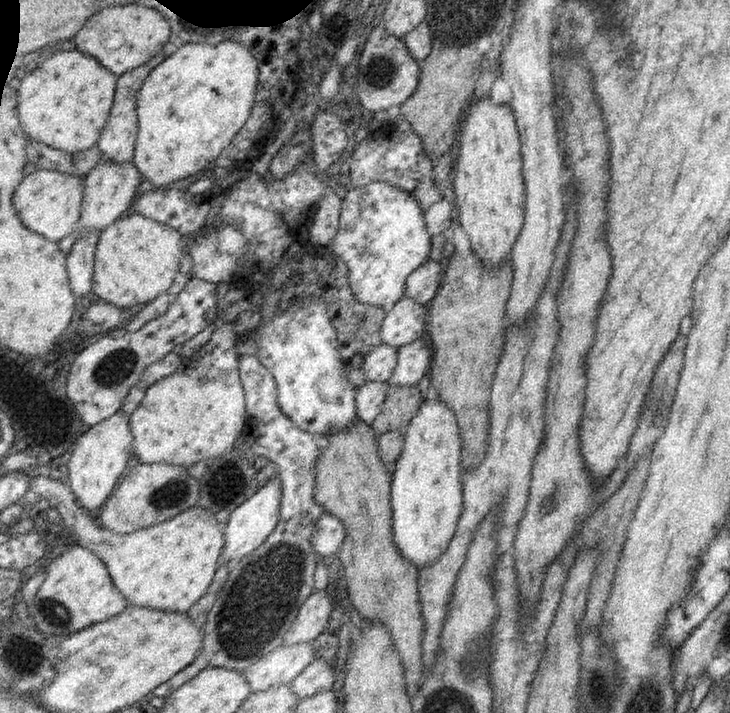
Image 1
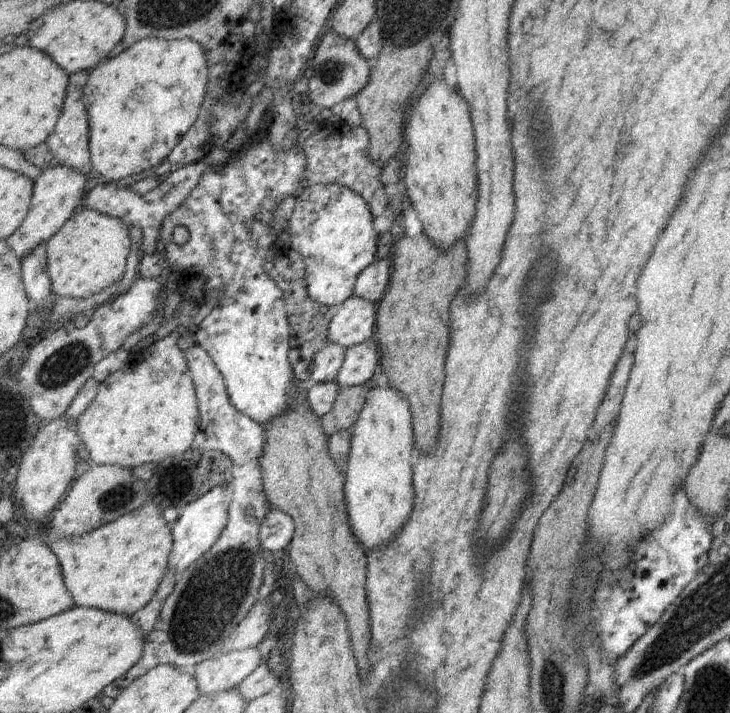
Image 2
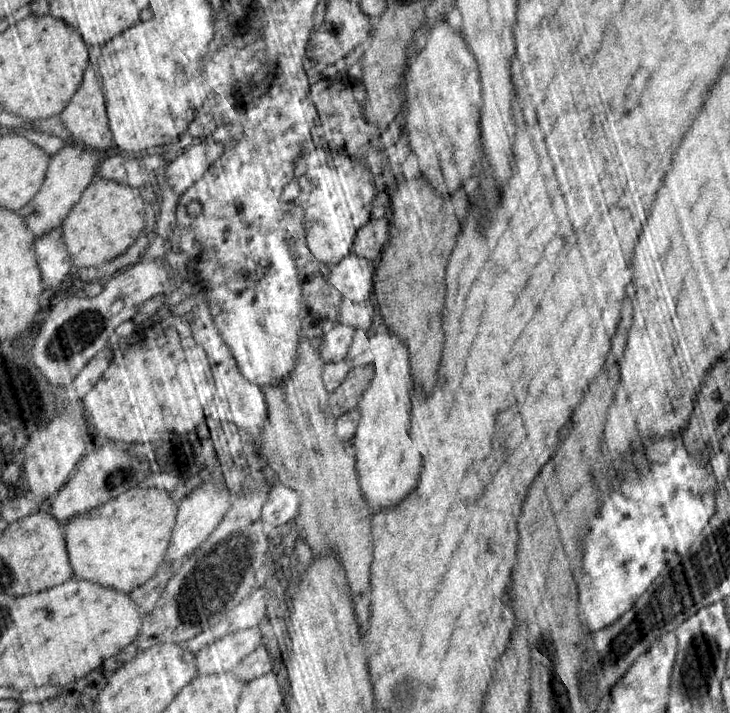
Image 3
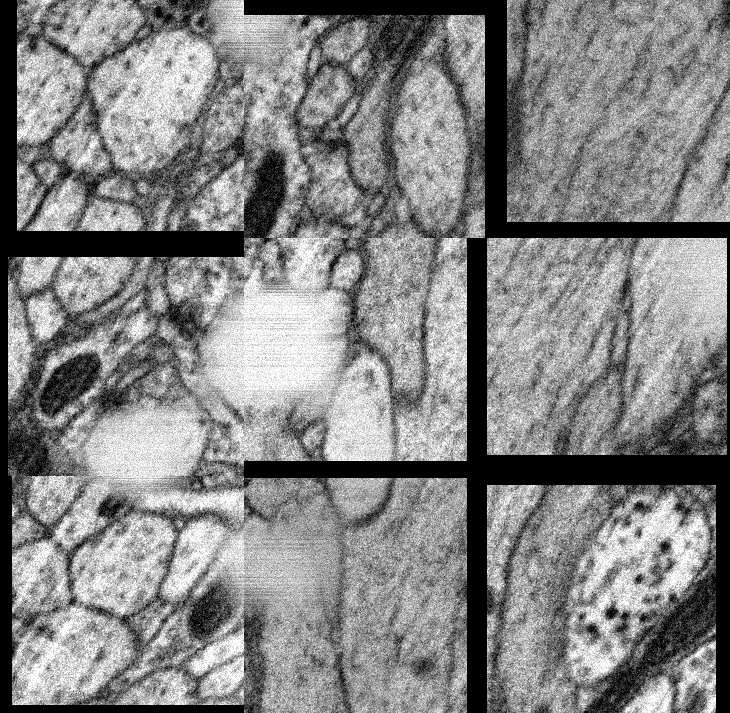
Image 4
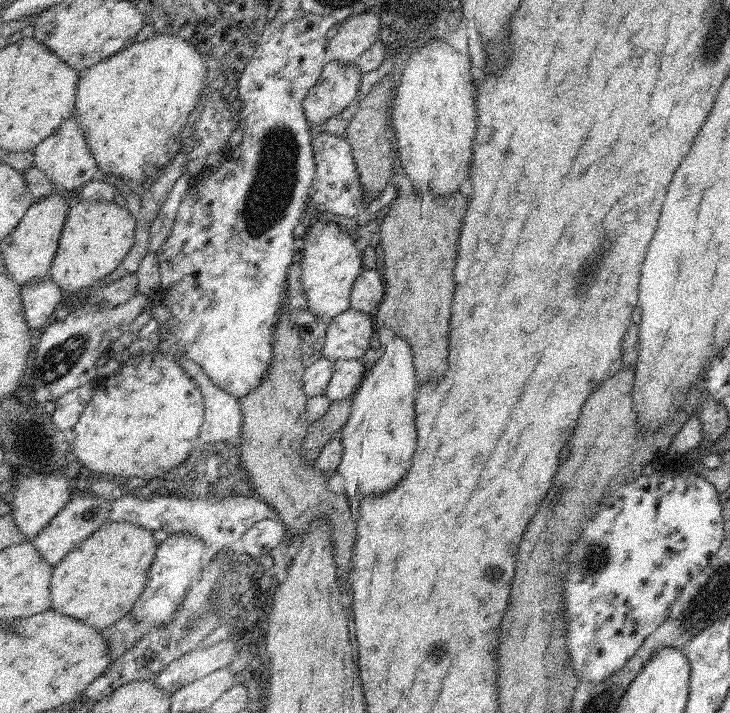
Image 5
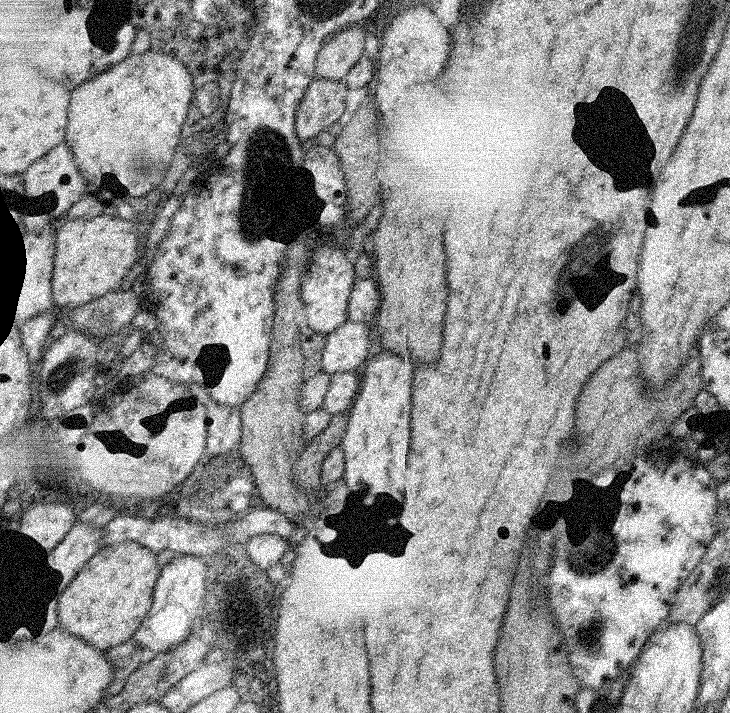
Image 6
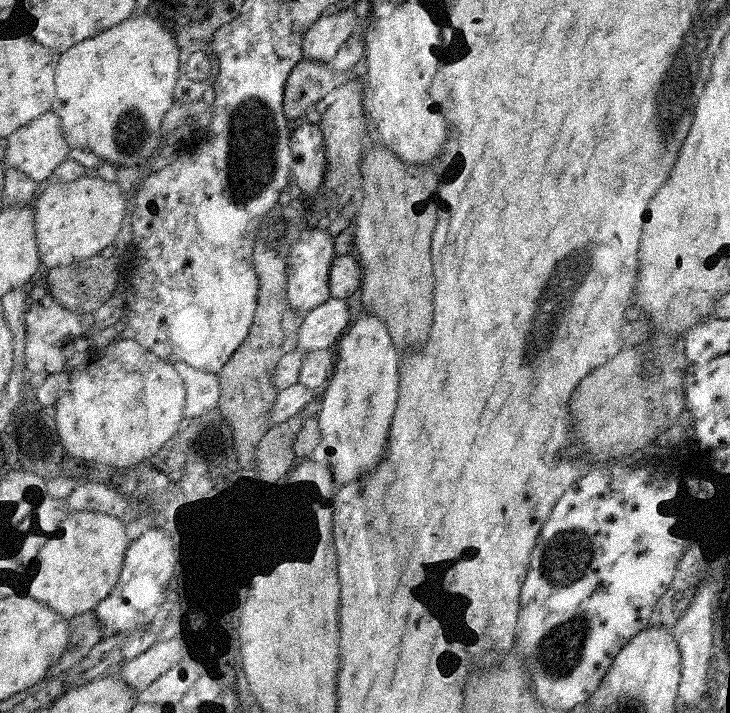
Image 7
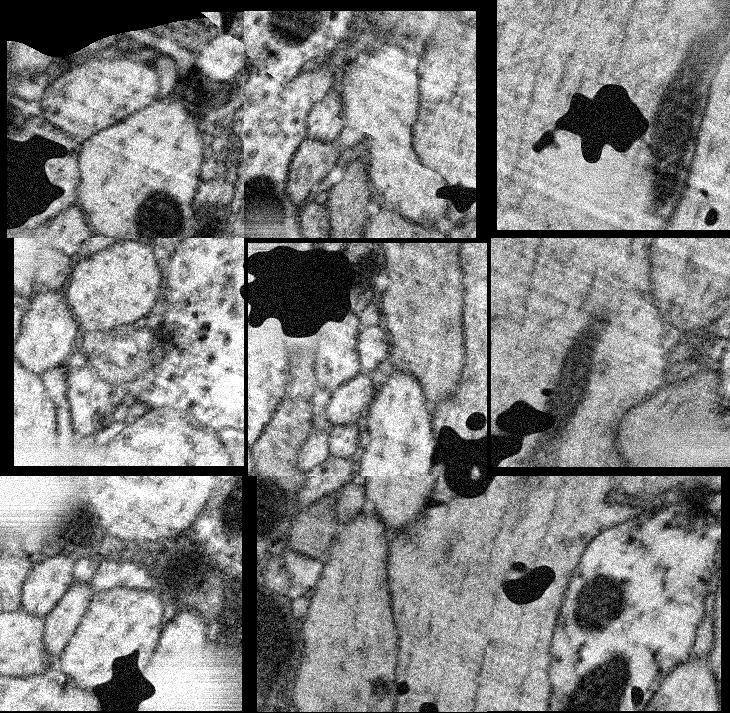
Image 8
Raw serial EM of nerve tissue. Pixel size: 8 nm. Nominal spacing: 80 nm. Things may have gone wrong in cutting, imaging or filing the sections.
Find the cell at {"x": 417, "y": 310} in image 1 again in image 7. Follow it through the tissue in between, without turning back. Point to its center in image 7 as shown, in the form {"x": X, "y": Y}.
{"x": 321, "y": 328}

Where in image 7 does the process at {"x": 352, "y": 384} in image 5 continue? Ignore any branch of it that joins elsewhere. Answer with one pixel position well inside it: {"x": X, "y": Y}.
{"x": 317, "y": 367}

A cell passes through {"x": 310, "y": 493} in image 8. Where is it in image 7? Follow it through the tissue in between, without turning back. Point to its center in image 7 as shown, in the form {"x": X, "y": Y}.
{"x": 292, "y": 402}

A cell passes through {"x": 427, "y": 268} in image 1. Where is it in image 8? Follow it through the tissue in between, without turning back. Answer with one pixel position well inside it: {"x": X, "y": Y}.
{"x": 373, "y": 347}

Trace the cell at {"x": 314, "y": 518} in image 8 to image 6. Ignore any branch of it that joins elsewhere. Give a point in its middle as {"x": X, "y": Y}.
{"x": 307, "y": 472}

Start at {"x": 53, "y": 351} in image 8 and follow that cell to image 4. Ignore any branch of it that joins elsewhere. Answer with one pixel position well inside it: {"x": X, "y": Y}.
{"x": 35, "y": 269}

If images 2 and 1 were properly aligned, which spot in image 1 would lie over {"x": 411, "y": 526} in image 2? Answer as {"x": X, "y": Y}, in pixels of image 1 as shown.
{"x": 457, "y": 530}

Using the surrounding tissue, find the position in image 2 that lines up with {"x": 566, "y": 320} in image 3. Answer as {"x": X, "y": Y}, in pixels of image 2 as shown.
{"x": 567, "y": 359}

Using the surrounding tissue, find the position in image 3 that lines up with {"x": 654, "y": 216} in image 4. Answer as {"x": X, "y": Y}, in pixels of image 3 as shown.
{"x": 637, "y": 195}

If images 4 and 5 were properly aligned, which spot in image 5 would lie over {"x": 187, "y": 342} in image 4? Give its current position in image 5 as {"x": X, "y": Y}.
{"x": 182, "y": 324}

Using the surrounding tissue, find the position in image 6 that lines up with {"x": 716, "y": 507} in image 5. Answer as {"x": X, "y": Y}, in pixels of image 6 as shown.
{"x": 715, "y": 497}

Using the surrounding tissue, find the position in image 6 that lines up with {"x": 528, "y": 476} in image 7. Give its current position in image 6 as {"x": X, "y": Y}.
{"x": 548, "y": 464}

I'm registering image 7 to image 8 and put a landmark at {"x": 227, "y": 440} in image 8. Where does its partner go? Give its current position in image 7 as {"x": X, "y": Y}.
{"x": 181, "y": 379}

